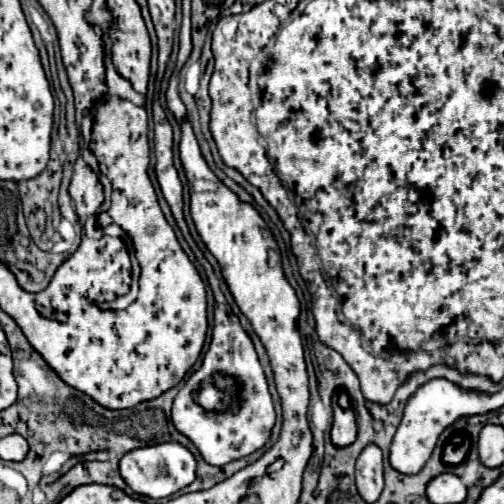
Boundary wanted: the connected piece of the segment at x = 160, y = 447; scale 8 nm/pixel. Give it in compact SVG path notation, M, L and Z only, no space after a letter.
M178 442L144 446L144 448L136 448L136 450L122 456L120 476L124 478L124 482L134 492L150 496L154 500L160 500L160 498L172 496L174 492L178 492L178 490L182 490L182 488L186 488L188 484L194 482L194 478L196 478L196 458L186 446L182 446Z

